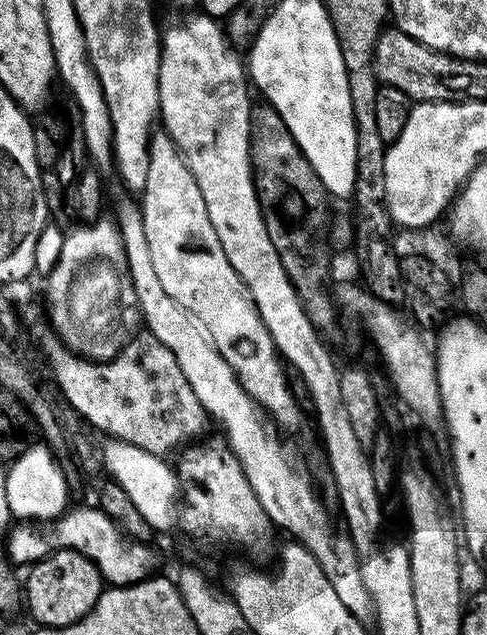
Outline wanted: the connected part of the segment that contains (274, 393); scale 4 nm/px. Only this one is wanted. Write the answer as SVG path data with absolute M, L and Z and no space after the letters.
M159 131L152 136L150 155L147 178L141 183L141 208L145 236L153 257L153 268L157 271L161 287L165 287L165 295L177 299L181 307L185 307L201 322L213 339L219 354L226 359L231 370L243 384L243 389L254 398L260 409L269 414L270 420L284 430L293 428L302 419L303 413L291 394L291 385L287 382L288 370L249 291L243 286L243 280L239 278L237 271L233 271L221 247L221 239L217 239L217 231L213 231L213 223L209 223L209 211L205 211L205 199L201 195L201 187L197 187L197 179L193 179L182 153L166 132Z

